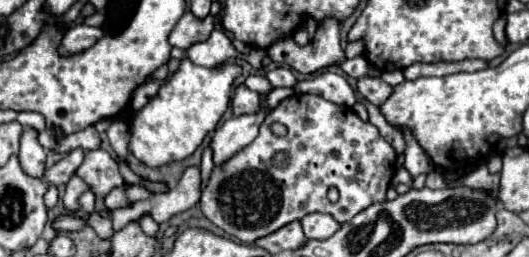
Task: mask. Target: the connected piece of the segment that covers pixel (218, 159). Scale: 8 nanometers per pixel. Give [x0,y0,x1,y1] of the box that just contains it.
[211,94,271,164]

